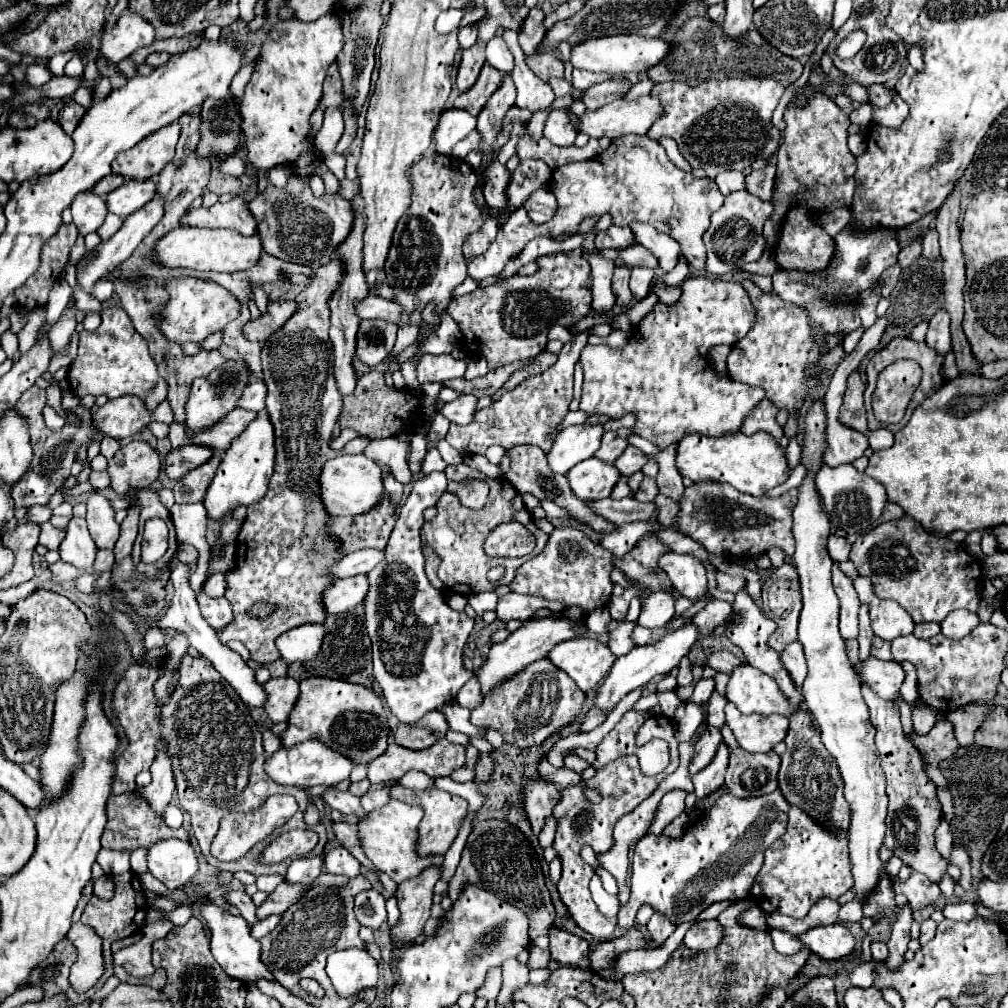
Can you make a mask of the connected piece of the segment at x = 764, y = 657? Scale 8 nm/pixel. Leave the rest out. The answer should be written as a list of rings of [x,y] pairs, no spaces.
[[[737,593],[735,601],[733,601],[733,611],[743,611],[743,619],[739,619],[739,627],[735,627],[735,631],[731,631],[731,635],[727,635],[727,637],[729,637],[735,645],[739,645],[739,647],[743,649],[745,659],[751,661],[753,667],[757,667],[759,671],[763,671],[765,675],[769,675],[771,679],[775,679],[775,683],[779,685],[779,689],[783,691],[785,699],[791,703],[793,709],[803,707],[803,709],[807,711],[807,707],[805,707],[805,699],[803,699],[803,695],[799,693],[799,689],[795,687],[791,675],[789,675],[787,669],[783,667],[783,663],[779,661],[779,655],[767,647],[767,639],[775,633],[777,623],[771,621],[771,619],[767,619],[767,617],[761,613],[761,607],[755,605],[753,599],[751,599],[747,593]]]

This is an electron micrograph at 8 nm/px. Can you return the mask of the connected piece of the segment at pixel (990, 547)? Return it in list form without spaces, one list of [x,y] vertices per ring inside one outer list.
[[[987,527],[987,529],[983,531],[981,547],[983,547],[983,553],[985,553],[985,555],[991,555],[991,553],[997,551],[997,539],[995,539],[995,533],[993,533],[993,527]]]

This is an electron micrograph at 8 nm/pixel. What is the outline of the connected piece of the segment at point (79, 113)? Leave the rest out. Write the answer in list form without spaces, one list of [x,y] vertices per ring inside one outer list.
[[[67,101],[65,103],[65,107],[61,109],[61,113],[59,113],[59,123],[61,123],[61,127],[63,127],[63,131],[67,133],[67,135],[71,135],[73,131],[75,131],[75,127],[77,127],[77,123],[81,121],[81,117],[85,115],[85,107],[81,107],[81,105],[77,105],[75,101]]]

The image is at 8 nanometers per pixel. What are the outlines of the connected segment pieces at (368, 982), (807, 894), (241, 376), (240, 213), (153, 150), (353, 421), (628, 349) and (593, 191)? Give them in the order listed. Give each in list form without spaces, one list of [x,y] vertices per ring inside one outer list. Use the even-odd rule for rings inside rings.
[[[365,949],[335,951],[327,959],[327,975],[339,995],[353,995],[377,985],[377,961]]]
[[[793,805],[783,839],[775,841],[765,851],[765,863],[753,883],[751,895],[767,915],[781,913],[803,919],[819,897],[837,899],[841,893],[852,889],[853,883],[845,833],[823,827]]]
[[[233,359],[233,361],[227,361],[223,367],[211,371],[209,375],[195,379],[195,383],[191,387],[189,401],[185,405],[187,427],[191,431],[209,429],[215,423],[219,423],[227,413],[231,413],[233,409],[237,409],[239,395],[243,395],[245,387],[249,385],[249,375],[251,375],[251,369],[249,369],[247,361],[245,359]]]
[[[233,197],[227,203],[215,203],[211,209],[189,209],[181,223],[207,229],[235,229],[243,235],[257,233],[257,221],[243,197]]]
[[[171,123],[171,127],[163,127],[163,131],[147,135],[147,139],[137,143],[131,151],[119,153],[111,163],[113,173],[139,181],[157,175],[175,155],[179,129],[179,123]]]
[[[369,371],[367,375],[359,377],[357,389],[343,399],[343,409],[339,415],[339,427],[341,429],[355,429],[357,433],[361,433],[369,439],[393,437],[393,435],[407,433],[411,429],[417,431],[417,427],[423,423],[423,417],[425,417],[423,399],[419,395],[423,395],[423,393],[389,387],[383,379],[383,373]],[[395,413],[409,413],[409,421],[397,417]],[[411,417],[413,417],[413,423],[411,423]]]
[[[703,275],[685,279],[681,291],[683,293],[677,305],[669,307],[665,303],[657,303],[655,309],[639,323],[639,335],[631,335],[625,347],[613,349],[607,345],[585,345],[579,359],[585,373],[579,409],[587,411],[589,415],[609,415],[613,419],[621,419],[627,413],[637,413],[635,433],[655,443],[659,449],[669,447],[673,441],[679,441],[689,433],[725,435],[737,431],[745,415],[765,398],[765,391],[759,387],[735,383],[729,377],[719,379],[715,373],[711,373],[711,367],[707,363],[709,347],[721,343],[737,343],[755,325],[757,311],[741,283],[733,279],[711,279]]]
[[[623,135],[619,139],[611,139],[611,145],[603,153],[583,163],[567,163],[563,167],[557,167],[553,171],[549,189],[557,199],[557,213],[553,215],[553,219],[543,225],[530,225],[530,218],[526,218],[523,211],[524,207],[513,211],[507,223],[499,227],[497,239],[491,243],[487,253],[467,263],[467,275],[471,279],[481,281],[485,277],[497,275],[509,261],[509,255],[521,251],[533,237],[571,237],[577,235],[579,225],[585,217],[603,217],[605,213],[613,217],[613,225],[623,227],[633,221],[653,225],[657,231],[667,233],[681,245],[681,251],[693,269],[703,269],[703,233],[709,227],[711,213],[723,205],[723,195],[713,179],[697,179],[691,173],[681,171],[669,161],[661,145],[639,135]]]

